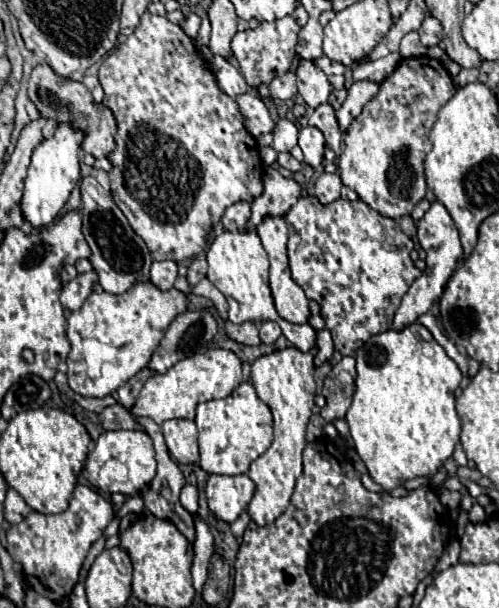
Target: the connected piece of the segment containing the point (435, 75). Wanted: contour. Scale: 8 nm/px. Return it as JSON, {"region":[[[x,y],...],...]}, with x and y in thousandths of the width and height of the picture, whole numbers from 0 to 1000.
{"region":[[[860,92],[804,99],[792,118],[764,135],[756,158],[739,164],[739,171],[731,171],[723,188],[707,194],[707,201],[691,217],[691,247],[679,257],[679,289],[687,303],[711,313],[727,332],[735,332],[747,345],[764,349],[776,359],[800,362],[804,355],[824,352],[828,339],[844,326],[852,326],[852,316],[856,316],[848,266],[864,247],[860,217],[876,201],[876,184],[912,151],[916,145],[884,99],[860,95]]]}

